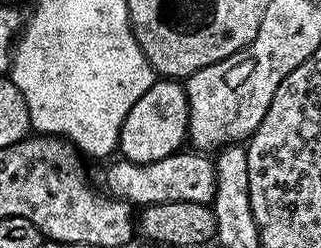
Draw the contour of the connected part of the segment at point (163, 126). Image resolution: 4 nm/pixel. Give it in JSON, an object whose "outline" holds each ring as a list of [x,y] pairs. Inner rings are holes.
{"outline":[[[156,80],[149,92],[145,92],[145,96],[141,96],[141,100],[129,108],[125,124],[121,124],[118,153],[126,161],[137,164],[153,164],[153,160],[165,160],[165,156],[173,156],[184,149],[188,141],[188,124],[186,85],[179,80]]]}

